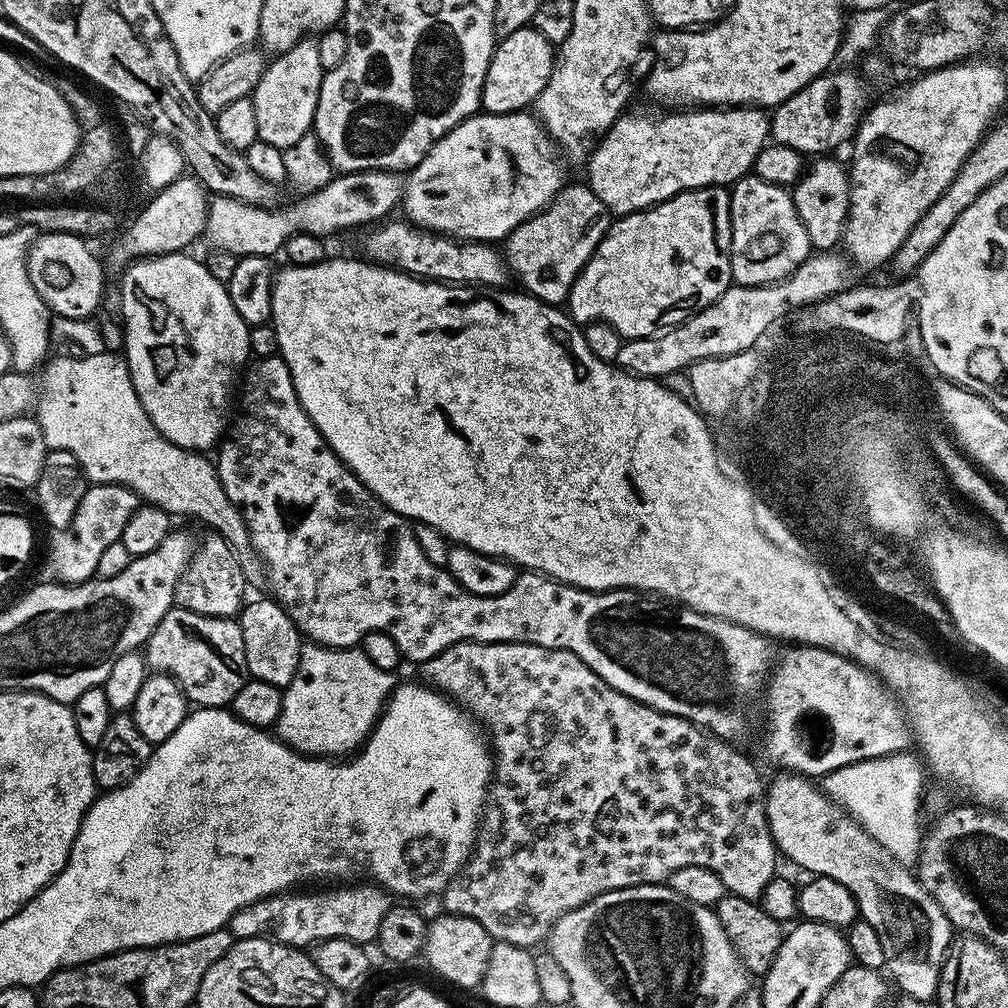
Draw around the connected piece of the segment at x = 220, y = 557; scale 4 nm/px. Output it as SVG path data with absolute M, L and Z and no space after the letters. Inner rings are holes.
M208 534L204 540L204 548L197 547L188 562L188 569L180 577L180 585L176 588L176 600L179 607L199 616L235 617L246 603L244 597L246 577L236 560L236 553L221 536Z

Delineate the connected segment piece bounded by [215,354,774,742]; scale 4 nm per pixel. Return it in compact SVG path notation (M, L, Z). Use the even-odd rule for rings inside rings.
M279 354L270 358L262 358L247 365L242 376L244 393L240 396L240 413L236 416L236 425L231 425L226 439L219 445L220 460L215 461L216 471L220 474L222 490L226 490L226 498L234 502L234 506L242 514L252 539L252 549L260 556L263 571L268 576L268 584L272 587L271 595L283 604L285 612L305 637L308 636L313 645L347 650L359 645L368 632L384 632L397 643L401 657L405 661L417 660L423 662L444 652L450 646L462 644L466 640L473 640L479 644L533 644L543 648L564 648L573 652L598 678L605 680L611 688L637 700L640 704L650 706L659 712L665 712L678 718L686 718L691 724L696 724L720 737L721 740L735 741L735 736L744 732L748 724L748 707L763 691L766 679L770 674L770 665L774 656L768 653L769 641L759 632L752 632L746 626L736 624L733 620L723 620L721 616L707 616L696 612L692 608L683 606L669 606L663 599L653 598L648 594L641 594L635 590L609 590L606 592L590 592L587 588L576 588L572 584L562 584L558 580L543 574L520 574L516 577L516 584L497 596L479 596L467 592L455 578L441 565L432 564L430 558L422 550L418 542L413 525L405 517L400 516L392 508L376 497L359 478L351 472L343 462L334 454L334 450L322 438L322 434L314 426L314 422L302 410L296 397L294 382L290 378L290 370Z

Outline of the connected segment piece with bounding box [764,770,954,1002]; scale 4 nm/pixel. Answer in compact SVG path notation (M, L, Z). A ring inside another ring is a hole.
M787 770L781 771L766 788L766 803L764 809L768 815L768 825L772 831L772 840L777 849L784 852L800 868L805 868L808 874L829 876L854 894L856 906L862 920L869 923L878 933L884 944L887 959L891 961L892 972L900 981L900 988L905 997L914 1000L931 1001L937 995L941 985L940 974L944 961L953 947L952 935L954 929L946 914L933 896L921 886L917 873L903 868L901 862L881 846L857 824L852 816L846 814L844 808L835 804L824 794L819 787L816 788L811 779Z

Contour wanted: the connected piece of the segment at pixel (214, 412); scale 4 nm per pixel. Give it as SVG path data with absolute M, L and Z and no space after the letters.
M171 252L170 254L166 254L165 256L149 256L147 258L134 260L131 264L127 265L127 267L123 269L124 277L122 277L120 280L120 312L122 315L124 315L124 320L122 319L122 327L124 329L124 347L122 349L122 355L124 359L128 361L128 369L130 370L130 374L132 375L132 385L134 386L134 390L138 394L138 398L142 402L142 406L146 410L146 414L150 418L150 422L154 422L154 426L157 428L157 430L159 430L170 442L174 442L174 446L185 448L186 450L190 450L191 452L204 454L209 451L207 448L213 447L212 449L215 449L217 445L221 443L222 437L225 435L226 424L224 428L224 411L226 411L228 408L228 399L230 399L232 396L232 387L234 387L235 384L237 387L238 377L241 375L242 369L245 367L245 365L249 363L250 360L250 353L248 350L248 330L250 326L238 314L238 310L234 310L234 302L230 302L230 294L228 293L227 287L218 283L214 278L214 274L210 274L207 263L205 263L203 259L195 260L194 257L188 255L192 254L185 254L184 252Z

